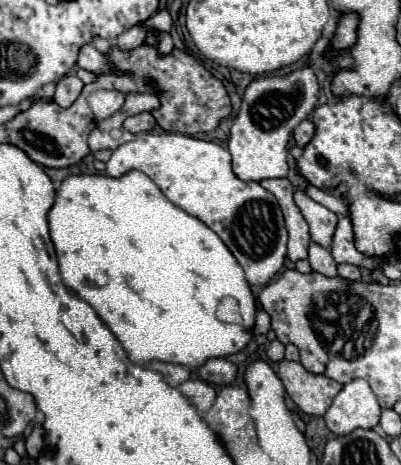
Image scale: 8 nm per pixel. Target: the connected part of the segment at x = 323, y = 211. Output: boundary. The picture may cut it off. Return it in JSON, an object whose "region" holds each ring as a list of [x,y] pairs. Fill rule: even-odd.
{"region":[[[296,190],[294,192],[294,202],[298,204],[304,220],[310,226],[310,236],[316,244],[330,248],[332,244],[332,236],[334,236],[334,228],[338,224],[338,216],[334,212],[330,212],[328,208],[324,208],[322,204],[314,202],[312,198],[306,196],[306,192]]]}

